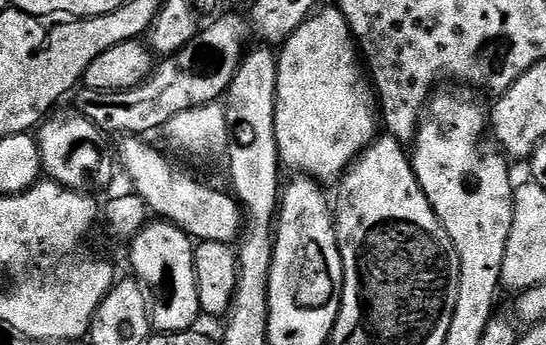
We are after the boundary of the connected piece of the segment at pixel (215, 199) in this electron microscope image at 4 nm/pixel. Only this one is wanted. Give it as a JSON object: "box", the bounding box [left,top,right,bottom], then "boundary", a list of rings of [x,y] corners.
{"box":[116,136,244,244],"boundary":[[[126,136],[117,143],[116,158],[120,163],[120,170],[130,177],[133,193],[146,202],[147,209],[159,219],[173,222],[174,225],[189,234],[191,239],[198,242],[225,242],[234,244],[241,239],[244,233],[244,215],[242,207],[238,205],[238,199],[233,193],[217,190],[214,186],[209,186],[206,182],[201,182],[198,178],[193,178],[186,170],[174,170],[174,166],[157,150],[154,146],[149,146],[147,139],[142,136]]]}

